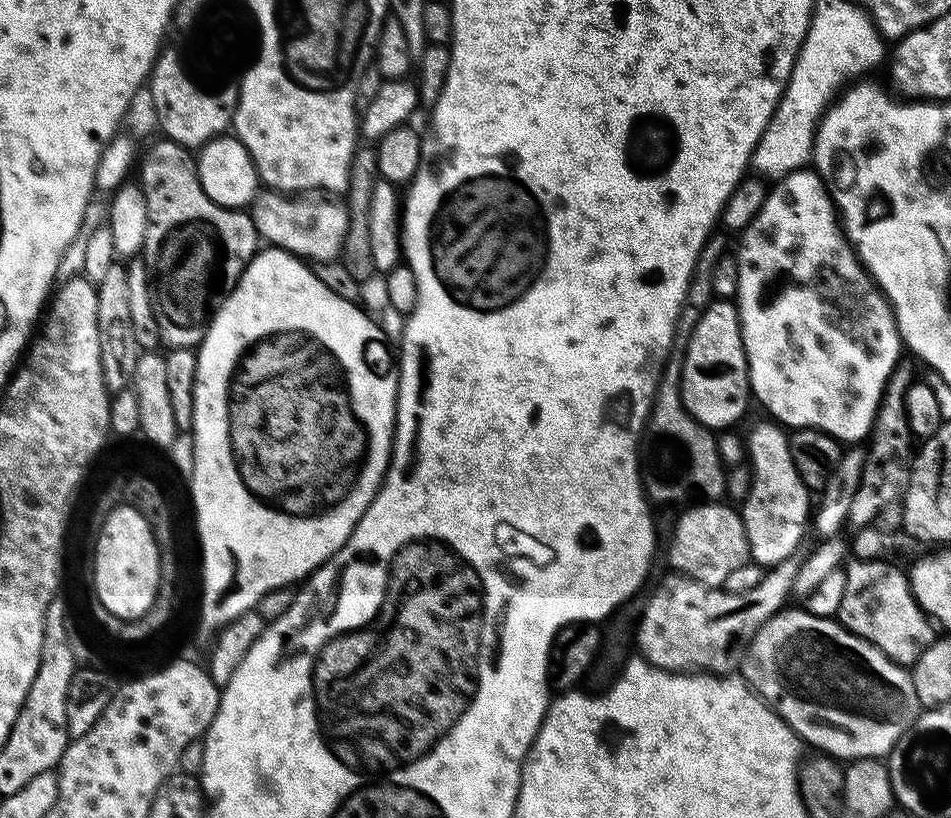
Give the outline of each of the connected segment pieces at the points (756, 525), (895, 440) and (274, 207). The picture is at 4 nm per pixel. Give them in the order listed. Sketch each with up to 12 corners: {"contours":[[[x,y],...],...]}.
{"contours":[[[764,418],[746,432],[748,554],[775,566],[810,524],[789,433]],[[911,357],[888,379],[846,523],[855,534],[903,493]],[[261,191],[250,205],[265,245],[305,262],[335,261],[347,207]]]}

